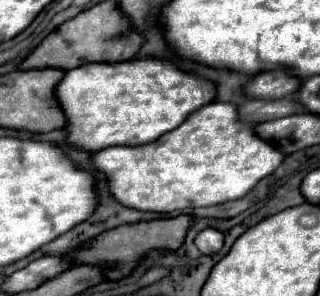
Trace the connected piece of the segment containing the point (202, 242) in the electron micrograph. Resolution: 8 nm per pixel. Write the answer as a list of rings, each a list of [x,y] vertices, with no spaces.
[[[206,228],[196,236],[196,246],[202,254],[214,254],[224,246],[224,234],[214,228]]]

